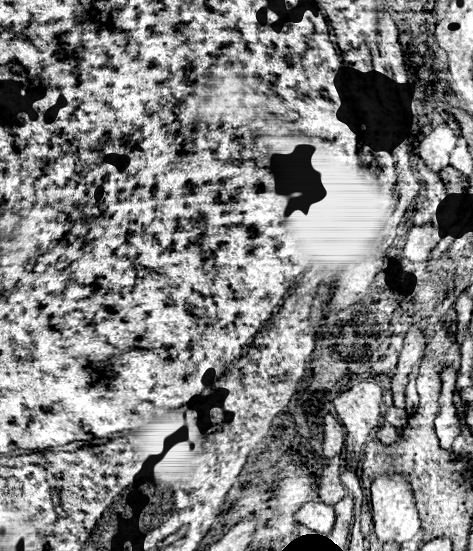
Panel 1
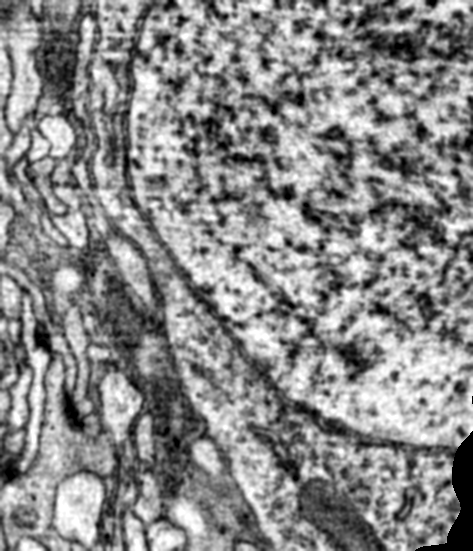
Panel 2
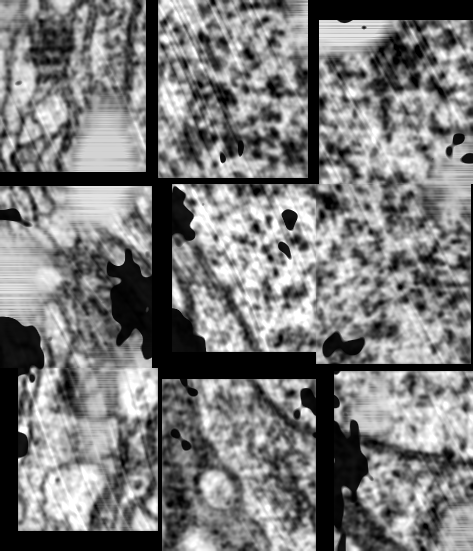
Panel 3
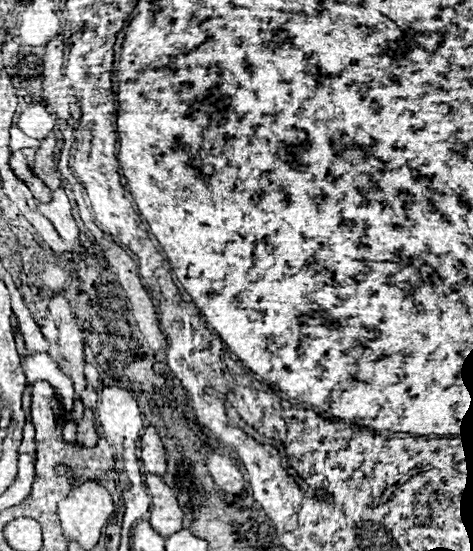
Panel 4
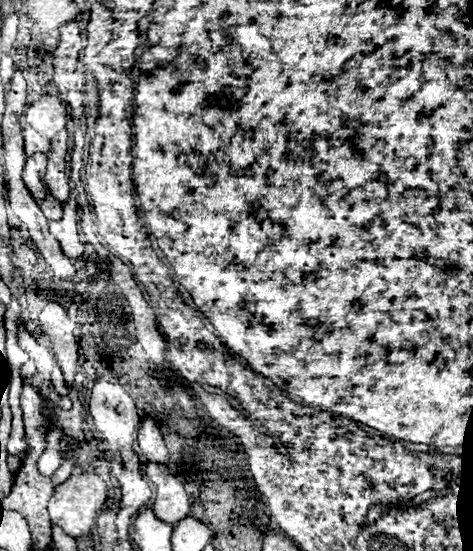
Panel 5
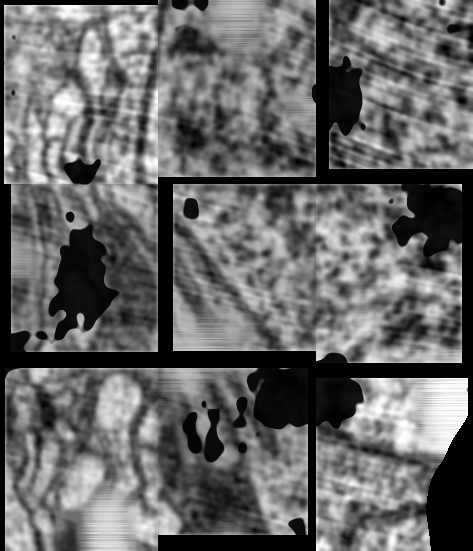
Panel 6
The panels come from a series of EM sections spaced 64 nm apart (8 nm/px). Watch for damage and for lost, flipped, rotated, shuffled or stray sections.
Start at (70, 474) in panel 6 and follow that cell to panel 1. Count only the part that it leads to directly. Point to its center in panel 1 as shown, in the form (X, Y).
(395, 514)

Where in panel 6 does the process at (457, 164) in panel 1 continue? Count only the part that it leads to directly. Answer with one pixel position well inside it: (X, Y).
(57, 125)

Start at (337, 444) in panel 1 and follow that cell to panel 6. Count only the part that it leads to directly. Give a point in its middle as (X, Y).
(149, 428)

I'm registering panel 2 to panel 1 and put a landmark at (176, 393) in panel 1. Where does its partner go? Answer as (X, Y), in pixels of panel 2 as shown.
(305, 397)

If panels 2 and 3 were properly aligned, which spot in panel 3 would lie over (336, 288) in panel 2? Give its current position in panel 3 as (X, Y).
(324, 290)

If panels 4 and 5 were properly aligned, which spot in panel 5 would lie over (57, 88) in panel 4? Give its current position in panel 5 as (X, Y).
(70, 81)

